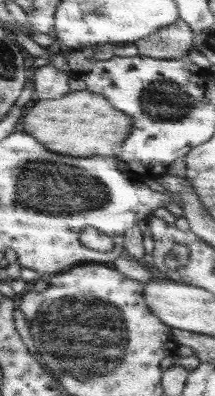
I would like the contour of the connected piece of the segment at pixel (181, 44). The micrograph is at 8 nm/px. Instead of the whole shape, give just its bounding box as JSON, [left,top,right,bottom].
[134,20,193,59]

